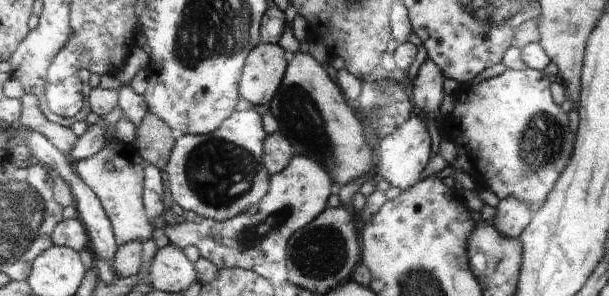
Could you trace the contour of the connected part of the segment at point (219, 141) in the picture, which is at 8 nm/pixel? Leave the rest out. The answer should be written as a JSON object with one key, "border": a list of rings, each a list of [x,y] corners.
{"border":[[[255,108],[247,112],[235,112],[217,132],[211,132],[207,136],[193,136],[187,134],[177,140],[177,148],[173,150],[173,160],[169,162],[169,168],[165,170],[169,174],[169,188],[173,194],[173,202],[181,206],[185,212],[193,212],[207,220],[231,220],[235,216],[241,216],[249,208],[259,208],[257,202],[263,200],[269,192],[269,176],[263,168],[263,140],[265,132],[261,128],[261,118]]]}

